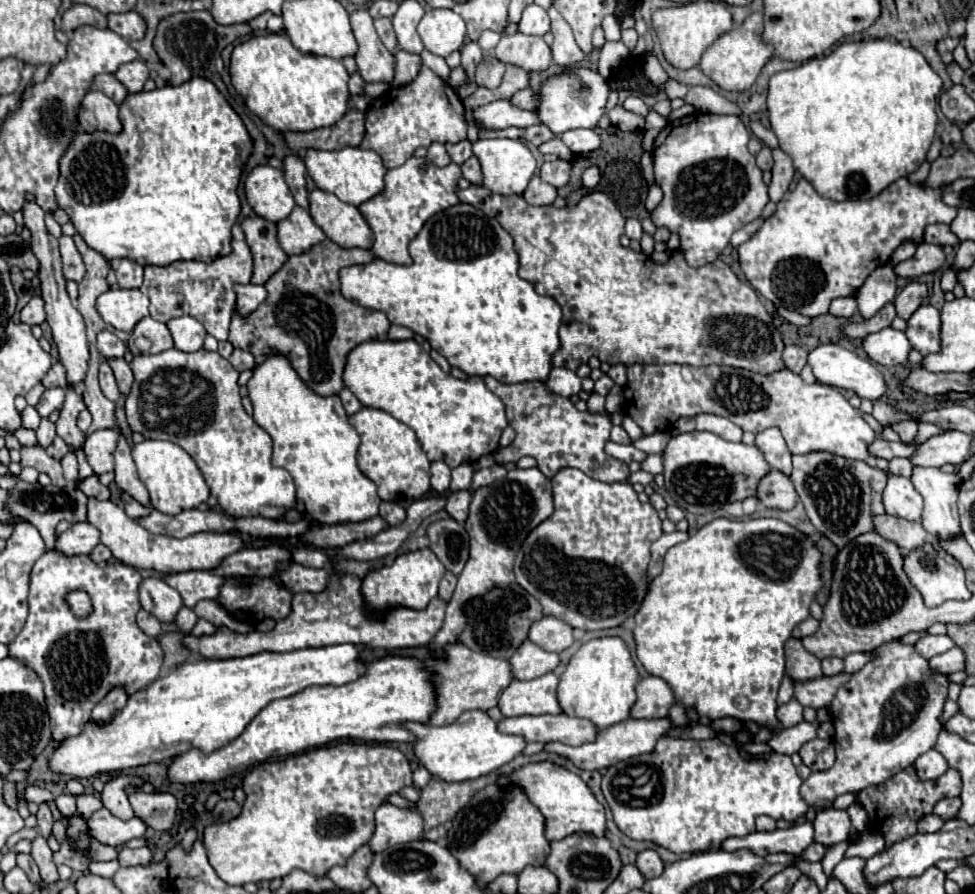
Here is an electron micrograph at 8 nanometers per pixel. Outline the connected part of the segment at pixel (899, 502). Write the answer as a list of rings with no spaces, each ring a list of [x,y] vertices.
[[[889,476],[887,486],[883,490],[883,506],[887,514],[913,520],[913,522],[921,522],[923,498],[915,490],[911,478]]]

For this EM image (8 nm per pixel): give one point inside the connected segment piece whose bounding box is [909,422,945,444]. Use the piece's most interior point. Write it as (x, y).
(926, 429)

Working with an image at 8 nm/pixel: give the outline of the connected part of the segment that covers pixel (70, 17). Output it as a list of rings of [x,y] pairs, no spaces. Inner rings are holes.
[[[73,4],[63,14],[63,30],[73,32],[75,28],[79,28],[83,24],[89,24],[89,26],[95,26],[95,28],[105,28],[107,18],[105,18],[105,14],[101,14],[99,10],[87,6],[87,4]]]

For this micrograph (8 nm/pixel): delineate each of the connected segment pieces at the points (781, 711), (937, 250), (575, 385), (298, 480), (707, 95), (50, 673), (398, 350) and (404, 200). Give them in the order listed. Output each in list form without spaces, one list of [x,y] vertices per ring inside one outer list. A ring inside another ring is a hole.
[[[791,699],[787,704],[778,707],[776,716],[783,728],[791,728],[803,722],[803,706],[796,699]]]
[[[921,242],[917,252],[915,252],[915,256],[905,260],[905,262],[899,262],[895,266],[895,272],[899,276],[903,276],[903,278],[917,278],[921,274],[939,270],[943,260],[945,260],[945,256],[943,256],[943,248],[941,246]]]
[[[553,368],[545,380],[549,392],[557,396],[575,396],[581,392],[581,378],[567,368]]]
[[[267,354],[261,364],[253,368],[253,376],[247,382],[249,398],[253,402],[255,422],[273,438],[273,464],[287,468],[295,480],[299,502],[305,512],[321,524],[339,524],[339,522],[363,522],[377,516],[379,496],[377,486],[361,474],[357,466],[357,448],[359,434],[351,428],[349,418],[343,410],[339,396],[319,396],[315,394],[295,372],[291,360],[283,354]]]
[[[691,86],[689,92],[683,98],[687,104],[693,104],[701,112],[711,112],[711,114],[741,114],[739,106],[725,100],[721,94],[717,94],[711,88],[705,86]]]
[[[45,552],[31,570],[31,588],[29,588],[29,618],[23,626],[23,632],[9,644],[11,656],[23,660],[31,666],[45,686],[47,696],[47,712],[51,718],[53,740],[65,740],[71,736],[79,736],[89,722],[93,706],[107,696],[113,688],[123,688],[127,696],[137,690],[147,688],[157,676],[163,664],[163,650],[159,642],[145,632],[139,630],[135,622],[135,614],[139,612],[139,586],[143,576],[137,568],[127,566],[123,562],[107,562],[105,566],[95,564],[87,554],[67,556],[63,552]],[[69,590],[87,590],[91,592],[91,600],[95,610],[87,620],[79,620],[67,608],[63,596]]]
[[[411,338],[411,340],[375,340],[361,342],[355,346],[345,364],[343,384],[355,392],[359,402],[369,408],[379,408],[389,412],[399,422],[407,424],[415,434],[431,462],[441,460],[449,468],[457,468],[459,464],[473,464],[477,458],[491,454],[499,448],[499,438],[503,428],[507,426],[505,404],[495,396],[479,376],[471,376],[469,380],[457,380],[451,374],[445,374],[435,360]]]
[[[411,156],[401,166],[387,170],[383,192],[379,192],[377,196],[369,198],[359,206],[359,212],[363,214],[375,236],[375,244],[371,248],[373,254],[385,262],[411,264],[411,256],[407,252],[409,242],[419,234],[427,218],[459,202],[455,194],[459,178],[461,178],[461,168],[457,164],[451,162],[445,168],[437,168],[427,158],[415,158],[415,156]]]

